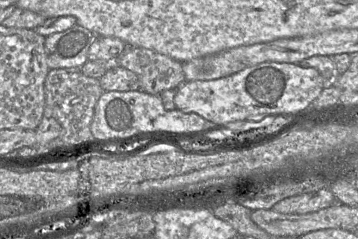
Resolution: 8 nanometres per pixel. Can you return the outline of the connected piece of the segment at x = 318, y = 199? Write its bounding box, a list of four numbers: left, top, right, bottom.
[273,188,334,214]

